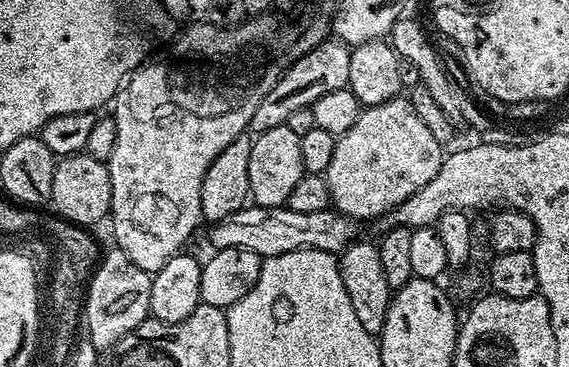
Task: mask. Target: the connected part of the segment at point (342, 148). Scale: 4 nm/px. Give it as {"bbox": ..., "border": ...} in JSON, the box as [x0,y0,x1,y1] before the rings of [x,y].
{"bbox":[325,98,444,222],"border":[[[396,98],[383,102],[381,106],[364,107],[352,129],[336,139],[333,162],[329,162],[329,170],[325,174],[334,211],[342,212],[356,222],[374,221],[386,212],[392,212],[398,204],[405,202],[405,198],[417,194],[425,182],[433,179],[433,174],[441,170],[444,155],[444,145],[439,144],[437,138],[429,134],[425,122],[417,118],[410,99]]]}

